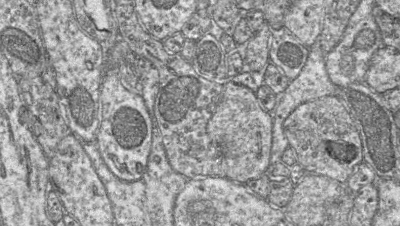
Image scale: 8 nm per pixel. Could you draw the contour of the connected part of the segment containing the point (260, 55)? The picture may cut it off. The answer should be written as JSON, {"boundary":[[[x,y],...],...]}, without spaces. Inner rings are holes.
{"boundary":[[[265,22],[244,47],[239,47],[242,48],[242,58],[245,60],[245,68],[251,73],[262,73],[269,63],[271,36],[272,29]]]}

